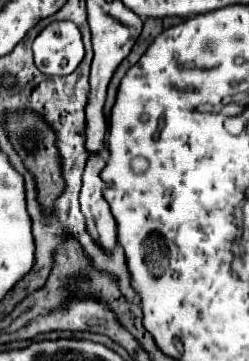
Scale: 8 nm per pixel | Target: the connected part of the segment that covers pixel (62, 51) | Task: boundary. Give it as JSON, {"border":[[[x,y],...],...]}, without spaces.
{"border":[[[51,22],[33,40],[35,66],[47,76],[71,74],[85,56],[79,28],[69,22]]]}

